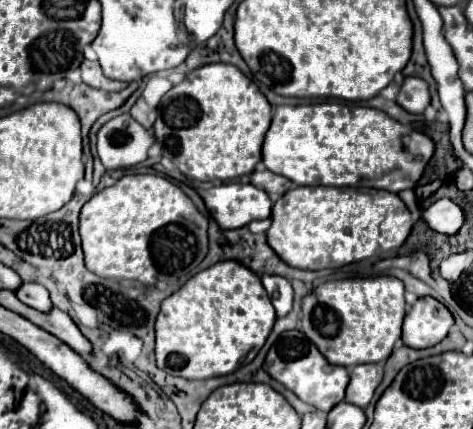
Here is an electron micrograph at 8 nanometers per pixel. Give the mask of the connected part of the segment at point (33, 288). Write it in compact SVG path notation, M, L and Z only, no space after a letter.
M22 282L20 288L16 290L16 296L26 304L32 306L36 310L50 310L52 302L50 302L50 294L42 284L36 282Z

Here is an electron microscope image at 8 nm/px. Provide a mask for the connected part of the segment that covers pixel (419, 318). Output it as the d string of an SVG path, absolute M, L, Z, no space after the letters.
M420 298L404 318L402 342L410 348L430 348L446 338L454 318L436 298Z

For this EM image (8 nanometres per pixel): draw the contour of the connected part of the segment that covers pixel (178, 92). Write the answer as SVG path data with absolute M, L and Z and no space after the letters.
M206 64L170 88L156 118L156 142L176 168L200 182L228 182L252 174L262 160L264 134L270 128L272 108L258 86L232 64Z

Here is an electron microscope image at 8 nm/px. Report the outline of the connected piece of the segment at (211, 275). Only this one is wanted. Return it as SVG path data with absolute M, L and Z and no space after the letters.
M223 260L162 302L156 320L156 362L164 372L188 380L232 374L256 358L274 322L276 310L260 278L240 262Z

